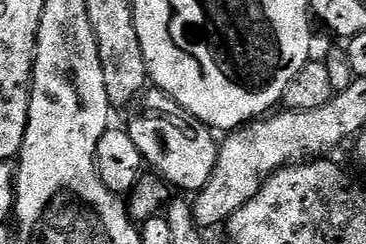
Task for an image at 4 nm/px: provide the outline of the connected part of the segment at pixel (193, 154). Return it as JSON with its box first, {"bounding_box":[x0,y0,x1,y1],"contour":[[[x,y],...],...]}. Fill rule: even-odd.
{"bounding_box":[127,89,219,193],"contour":[[[149,89],[140,96],[142,115],[137,115],[127,124],[127,130],[131,141],[135,141],[135,145],[139,149],[142,160],[146,164],[149,163],[154,167],[156,174],[164,179],[170,188],[176,189],[178,192],[196,193],[207,185],[207,181],[211,181],[211,177],[215,173],[217,165],[217,153],[219,150],[219,139],[211,128],[203,121],[199,121],[191,113],[187,113],[187,109],[180,107],[170,95],[166,95],[163,91]]]}

